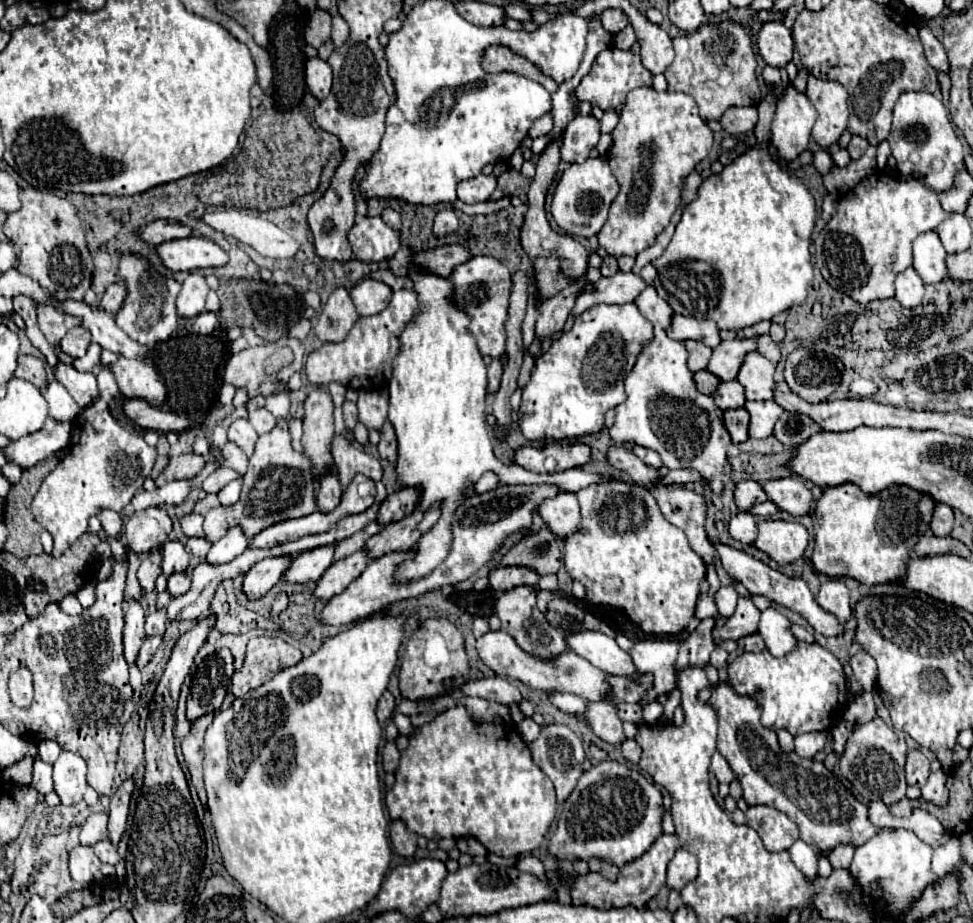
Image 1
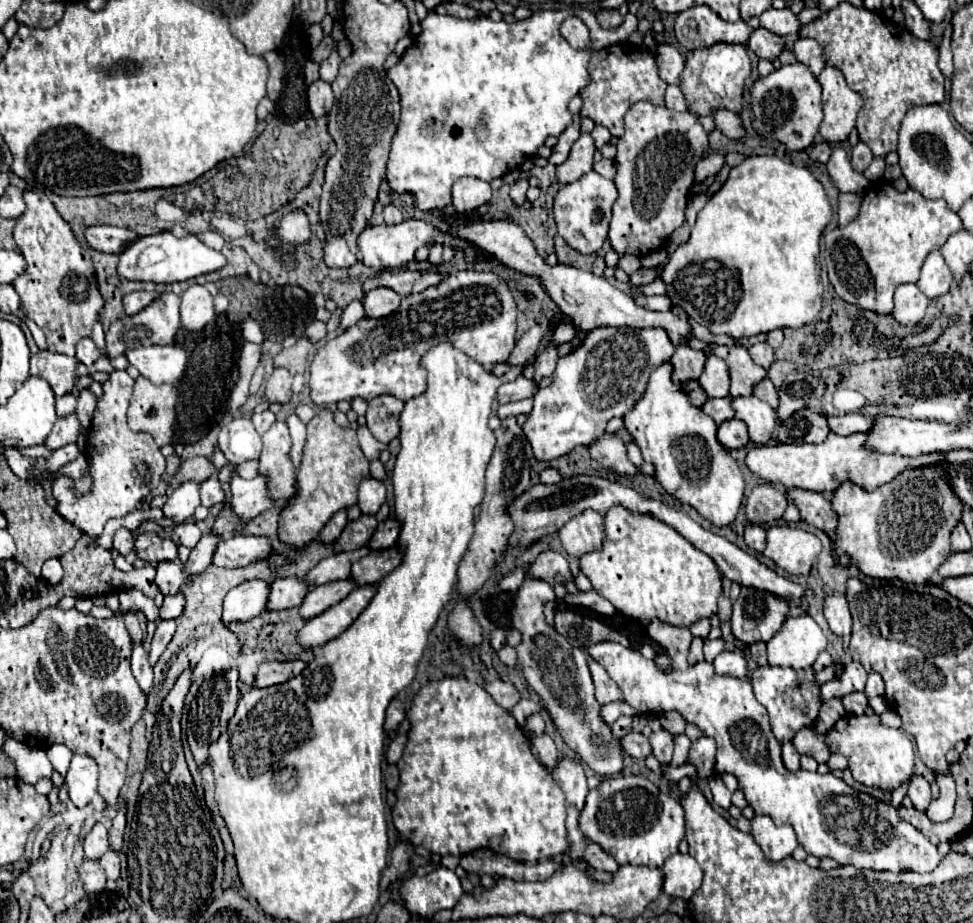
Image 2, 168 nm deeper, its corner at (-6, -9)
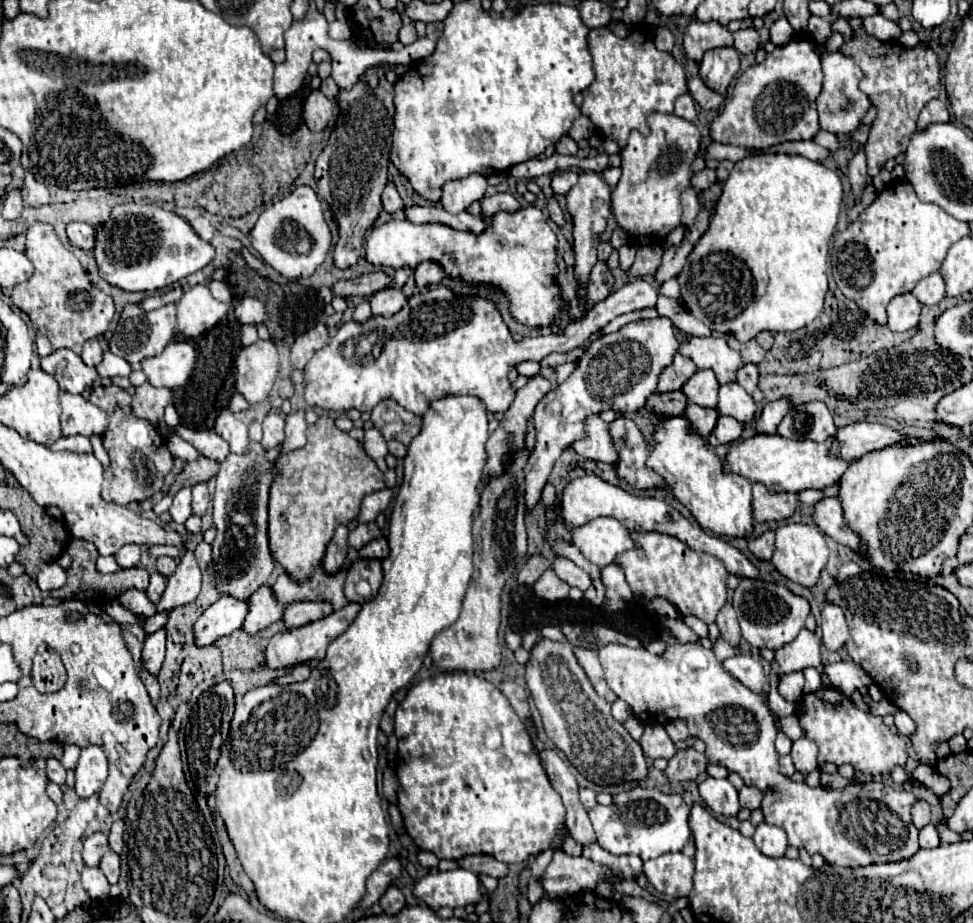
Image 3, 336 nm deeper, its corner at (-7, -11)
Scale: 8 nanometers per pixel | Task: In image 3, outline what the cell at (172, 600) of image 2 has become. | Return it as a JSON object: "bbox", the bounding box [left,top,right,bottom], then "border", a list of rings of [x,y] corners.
{"bbox":[143,611,167,635],"border":[[[167,611],[165,613],[155,613],[153,617],[149,617],[149,619],[145,619],[145,623],[143,623],[143,631],[147,633],[147,635],[151,635],[151,633],[155,633],[155,631],[159,631],[159,629],[163,629],[165,627],[165,623],[167,623]]]}

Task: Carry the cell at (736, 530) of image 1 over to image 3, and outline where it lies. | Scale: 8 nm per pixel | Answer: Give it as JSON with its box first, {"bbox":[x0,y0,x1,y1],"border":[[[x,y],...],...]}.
{"bbox":[749,531,775,561],"border":[[[765,531],[763,535],[749,539],[749,551],[761,559],[761,561],[769,561],[773,551],[775,551],[775,541],[773,541],[773,531]]]}

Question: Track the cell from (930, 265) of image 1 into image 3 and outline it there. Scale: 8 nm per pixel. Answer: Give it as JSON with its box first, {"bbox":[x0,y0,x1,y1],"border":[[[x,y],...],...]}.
{"bbox":[911,273,945,305],"border":[[[939,273],[921,279],[911,291],[923,305],[937,305],[945,297],[945,281]]]}

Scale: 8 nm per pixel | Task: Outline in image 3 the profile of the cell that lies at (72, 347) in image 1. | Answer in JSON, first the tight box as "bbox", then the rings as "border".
{"bbox":[81,339,103,367],"border":[[[89,339],[85,345],[83,345],[83,353],[81,353],[81,359],[85,361],[85,365],[89,367],[97,367],[103,359],[103,349],[99,345],[97,339]]]}

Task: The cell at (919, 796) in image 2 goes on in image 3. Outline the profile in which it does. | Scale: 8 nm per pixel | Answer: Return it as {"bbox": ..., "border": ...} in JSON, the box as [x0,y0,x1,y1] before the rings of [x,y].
{"bbox":[911,801,929,829],"border":[[[917,801],[911,809],[911,815],[913,815],[913,823],[917,829],[923,829],[927,823],[929,823],[929,805],[925,801]]]}

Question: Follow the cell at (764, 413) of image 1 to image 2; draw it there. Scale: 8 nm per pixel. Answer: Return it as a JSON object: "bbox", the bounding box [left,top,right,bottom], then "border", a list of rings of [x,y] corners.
{"bbox":[732,397,780,445],"border":[[[734,397],[732,405],[736,409],[736,419],[748,425],[750,441],[754,445],[766,445],[780,423],[776,419],[776,411],[756,397]]]}

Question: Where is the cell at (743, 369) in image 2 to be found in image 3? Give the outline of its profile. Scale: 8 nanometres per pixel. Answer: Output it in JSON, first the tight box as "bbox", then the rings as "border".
{"bbox":[679,337,743,385],"border":[[[693,337],[679,345],[679,353],[689,357],[697,369],[713,369],[721,385],[735,381],[737,369],[743,365],[741,355],[733,351],[723,337]]]}

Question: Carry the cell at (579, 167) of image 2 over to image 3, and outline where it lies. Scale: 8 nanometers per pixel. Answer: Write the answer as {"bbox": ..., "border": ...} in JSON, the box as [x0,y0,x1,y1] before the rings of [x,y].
{"bbox":[551,171,577,195],"border":[[[565,171],[555,173],[551,179],[551,187],[553,187],[555,195],[565,195],[575,183],[577,183],[577,173],[573,173],[573,171],[571,173],[565,173]]]}

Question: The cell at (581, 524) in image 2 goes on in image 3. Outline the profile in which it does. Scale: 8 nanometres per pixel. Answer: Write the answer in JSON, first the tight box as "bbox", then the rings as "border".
{"bbox":[571,517,635,569],"border":[[[599,517],[571,531],[571,541],[581,553],[601,569],[617,559],[617,555],[635,547],[631,531],[615,517]]]}

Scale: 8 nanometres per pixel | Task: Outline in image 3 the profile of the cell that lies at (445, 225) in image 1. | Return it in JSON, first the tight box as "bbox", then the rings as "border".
{"bbox":[415,261,445,287],"border":[[[425,261],[415,269],[415,283],[417,287],[427,287],[427,285],[437,285],[441,279],[445,277],[445,271],[433,263],[433,261]]]}

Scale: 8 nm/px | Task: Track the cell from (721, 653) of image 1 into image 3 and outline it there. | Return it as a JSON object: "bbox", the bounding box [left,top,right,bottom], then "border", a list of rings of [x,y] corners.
{"bbox":[723,653,769,695],"border":[[[737,653],[731,659],[723,661],[723,667],[735,677],[739,679],[745,687],[749,687],[753,693],[761,695],[761,693],[769,693],[769,677],[763,671],[763,665],[759,663],[759,659],[751,657],[751,655],[743,655]]]}

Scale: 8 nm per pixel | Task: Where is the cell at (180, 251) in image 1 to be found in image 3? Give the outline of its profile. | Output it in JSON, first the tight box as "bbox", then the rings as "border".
{"bbox":[93,203,215,291],"border":[[[121,203],[111,209],[109,221],[97,227],[93,257],[99,275],[123,291],[157,291],[199,271],[213,261],[215,249],[191,225],[159,205]]]}

